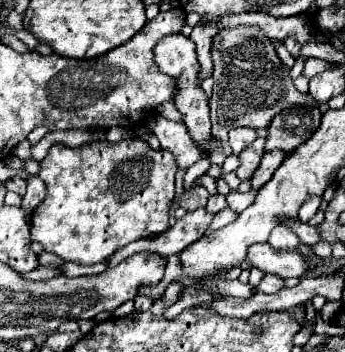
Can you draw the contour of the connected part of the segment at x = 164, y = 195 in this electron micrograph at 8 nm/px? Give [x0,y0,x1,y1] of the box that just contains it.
[31,139,177,265]

